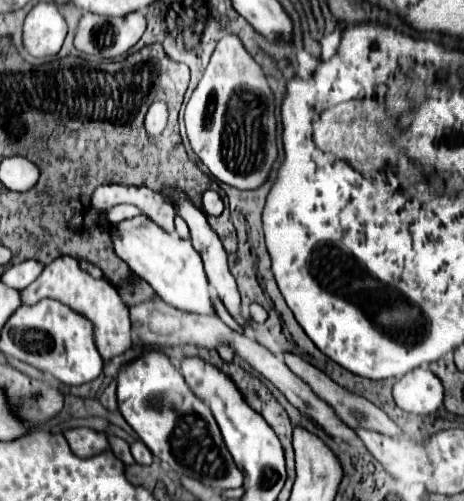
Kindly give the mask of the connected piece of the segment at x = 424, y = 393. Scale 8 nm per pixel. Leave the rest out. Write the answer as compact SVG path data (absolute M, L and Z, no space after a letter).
M416 368L394 384L394 402L412 414L432 414L442 406L444 386L436 374Z

